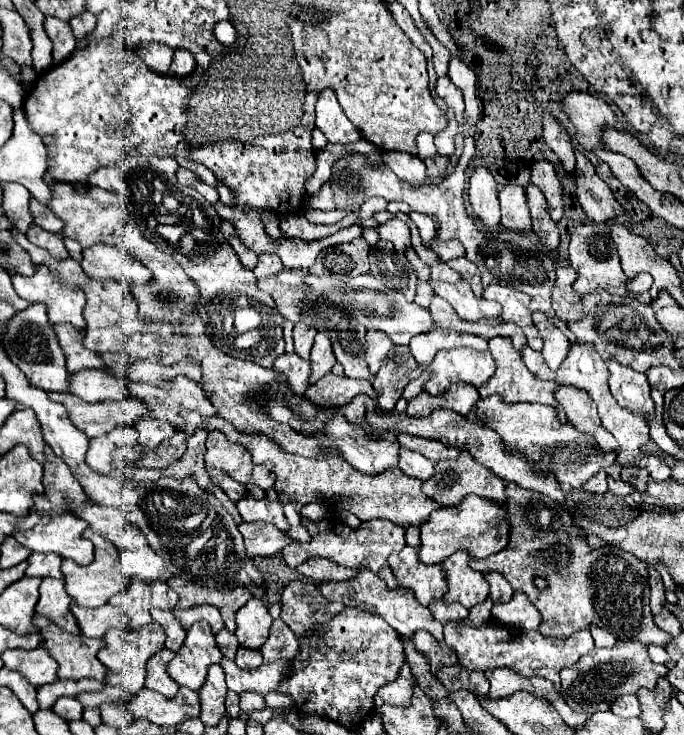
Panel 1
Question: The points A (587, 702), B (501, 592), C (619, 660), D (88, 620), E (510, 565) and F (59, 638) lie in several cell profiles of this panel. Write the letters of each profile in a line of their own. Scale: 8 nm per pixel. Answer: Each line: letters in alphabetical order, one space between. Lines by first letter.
A C
B
D
E
F

